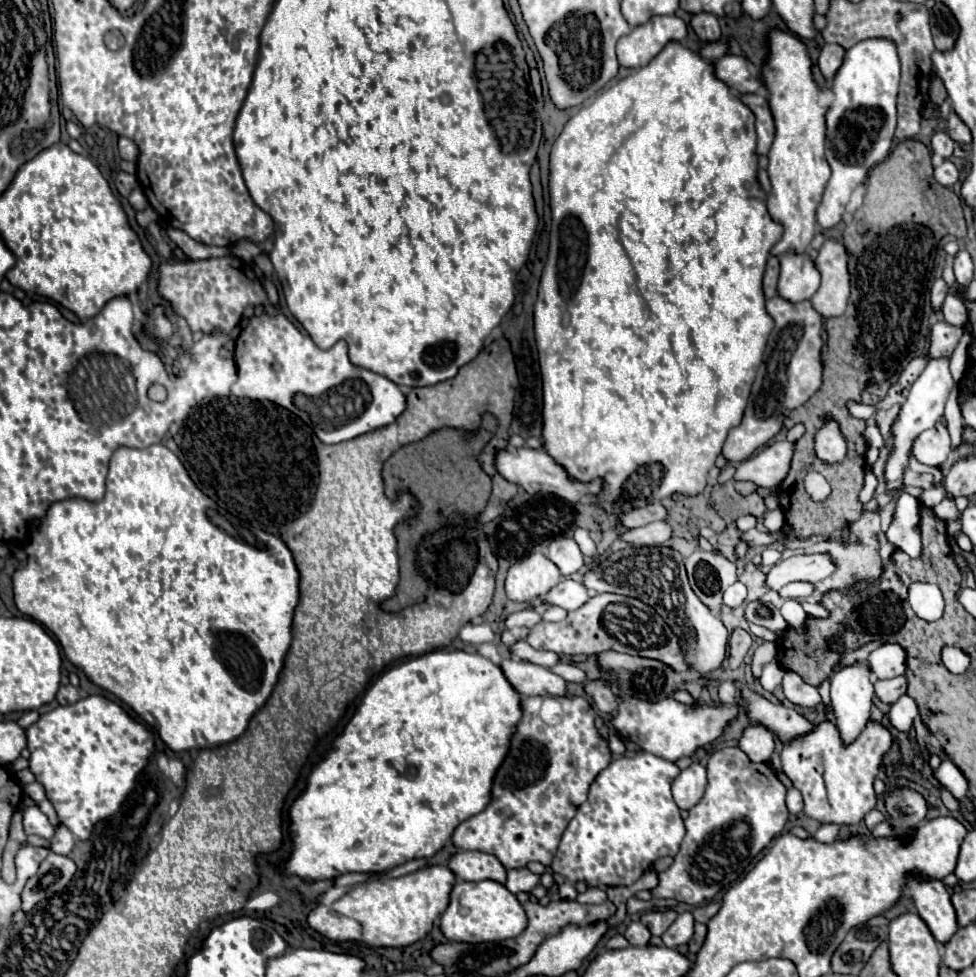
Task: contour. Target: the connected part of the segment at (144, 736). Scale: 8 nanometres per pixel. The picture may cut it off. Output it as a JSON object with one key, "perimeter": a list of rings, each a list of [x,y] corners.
{"perimeter":[[[87,696],[71,706],[57,706],[55,710],[43,714],[27,730],[27,748],[31,752],[29,770],[45,786],[47,798],[55,806],[59,822],[79,840],[87,840],[93,826],[119,812],[125,798],[135,790],[135,780],[153,752],[153,734],[141,722],[133,720],[117,702],[103,696]]]}

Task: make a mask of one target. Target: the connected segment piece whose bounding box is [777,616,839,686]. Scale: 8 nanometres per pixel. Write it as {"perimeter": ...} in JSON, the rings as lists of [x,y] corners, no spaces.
{"perimeter":[[[807,618],[805,630],[789,628],[779,642],[779,662],[799,672],[809,684],[817,686],[839,664],[837,650],[827,646],[827,634],[819,630],[819,618]]]}

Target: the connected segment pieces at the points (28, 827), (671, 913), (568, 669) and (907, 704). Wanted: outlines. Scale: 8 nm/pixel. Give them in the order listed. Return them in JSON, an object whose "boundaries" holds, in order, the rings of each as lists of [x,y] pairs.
{"boundaries":[[[[37,804],[23,808],[23,826],[25,834],[37,834],[45,840],[49,840],[55,834],[55,826],[49,822],[49,818],[41,812]]],[[[665,910],[665,912],[645,912],[641,914],[641,922],[651,930],[653,936],[661,936],[677,918],[675,910]]],[[[561,662],[561,664],[553,666],[551,672],[559,674],[563,680],[573,682],[573,684],[583,684],[583,682],[587,682],[587,674],[585,674],[581,668],[573,666],[573,664],[563,664],[563,662]]],[[[901,696],[889,710],[889,720],[891,724],[901,730],[901,732],[911,732],[913,728],[913,718],[919,714],[919,708],[915,704],[915,700],[911,700],[911,696]]]]}

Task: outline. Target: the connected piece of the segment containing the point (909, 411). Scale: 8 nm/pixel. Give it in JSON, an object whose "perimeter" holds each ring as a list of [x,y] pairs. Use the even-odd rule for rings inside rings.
{"perimeter":[[[929,360],[929,364],[925,366],[925,370],[921,372],[921,376],[917,378],[917,382],[911,386],[911,392],[907,396],[907,400],[901,404],[901,410],[891,426],[891,440],[893,444],[889,446],[889,458],[885,462],[883,474],[885,474],[885,488],[889,492],[901,494],[907,490],[905,482],[903,482],[903,474],[909,468],[909,456],[913,452],[913,442],[915,438],[929,428],[935,428],[937,420],[943,418],[943,408],[945,402],[949,398],[949,394],[955,390],[955,380],[951,378],[949,372],[949,362],[947,360]]]}

